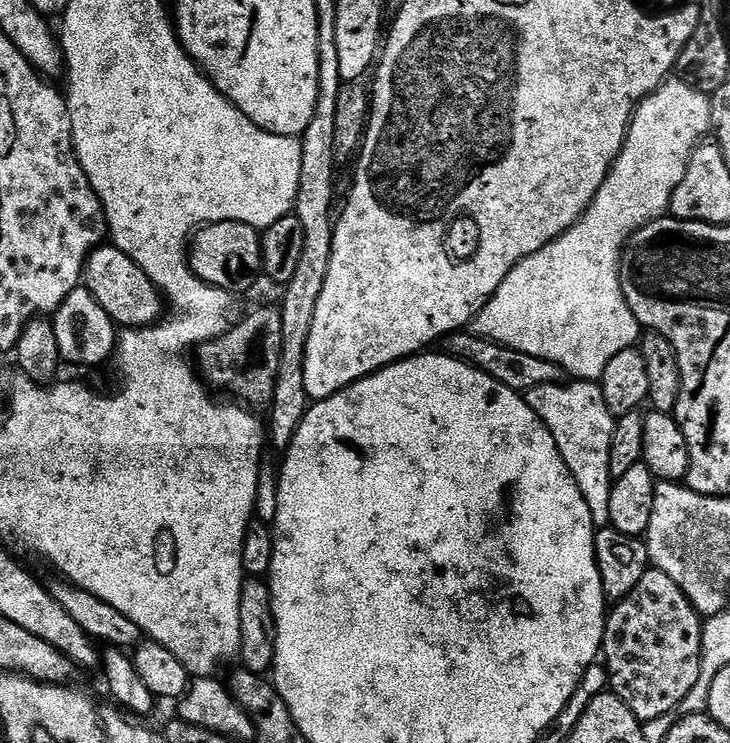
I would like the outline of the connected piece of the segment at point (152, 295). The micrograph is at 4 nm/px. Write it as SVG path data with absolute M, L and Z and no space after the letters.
M101 246L88 255L82 284L90 290L98 306L106 310L112 323L121 329L149 328L165 315L166 304L160 289L146 278L144 271L130 257L114 246Z

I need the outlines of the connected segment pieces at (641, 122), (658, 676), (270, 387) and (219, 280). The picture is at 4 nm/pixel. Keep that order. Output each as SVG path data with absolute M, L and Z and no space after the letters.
M669 78L656 91L651 92L636 108L636 113L632 116L632 123L628 126L628 136L624 139L622 150L616 161L613 162L611 170L608 171L606 182L602 182L594 202L590 202L590 206L584 211L584 216L574 226L570 226L570 230L561 234L557 240L542 246L542 250L538 250L538 254L530 254L530 258L518 262L518 266L514 266L514 270L510 270L510 274L506 274L502 286L498 286L498 290L492 295L487 306L476 315L474 321L475 335L484 336L487 340L493 340L502 346L510 346L514 350L522 350L522 354L534 354L534 358L546 358L563 368L569 377L575 378L577 381L599 381L600 376L606 370L606 365L610 362L610 358L614 358L614 354L618 354L622 350L633 347L642 336L642 326L634 318L620 285L620 256L624 252L624 245L638 229L646 226L652 220L660 219L671 209L672 195L674 190L678 190L678 182L682 182L682 174L686 174L686 166L690 162L692 151L696 149L697 144L701 143L702 138L707 137L704 135L709 135L711 127L712 102L705 93L694 90L679 78Z
M649 567L646 574L642 574L638 586L626 594L626 598L615 601L616 608L607 613L604 621L604 642L602 645L602 663L608 669L608 688L639 720L653 720L662 718L662 714L670 714L694 690L698 682L698 674L704 657L702 634L704 625L702 617L688 599L686 594L670 578L670 574L662 574L662 570Z
M279 307L260 308L252 312L248 317L241 319L239 323L231 328L226 334L222 334L216 340L208 340L195 349L194 368L201 381L209 389L217 388L220 392L229 392L241 405L249 409L267 409L272 402L274 386L278 378L278 362L282 362L282 318Z
M227 220L217 224L206 224L193 235L190 241L188 263L192 265L192 273L197 276L203 284L209 284L220 288L224 292L239 294L247 288L256 284L256 279L261 279L264 267L262 266L262 246L260 245L261 233L251 228L249 224Z

